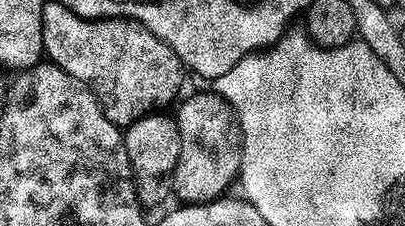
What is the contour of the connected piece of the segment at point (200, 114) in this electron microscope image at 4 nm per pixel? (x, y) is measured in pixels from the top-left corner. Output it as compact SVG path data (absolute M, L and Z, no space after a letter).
M217 93L194 94L191 98L183 97L177 103L176 121L181 132L180 156L176 160L176 168L172 175L172 190L178 194L210 194L206 196L222 196L230 185L234 186L239 177L241 160L232 158L214 158L218 154L218 141L222 134L235 133L234 116L223 97Z

